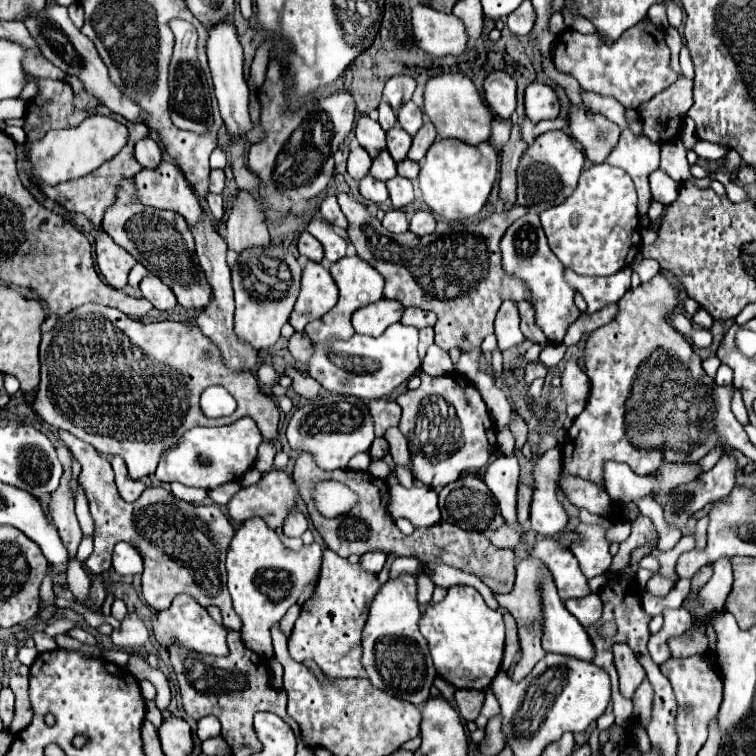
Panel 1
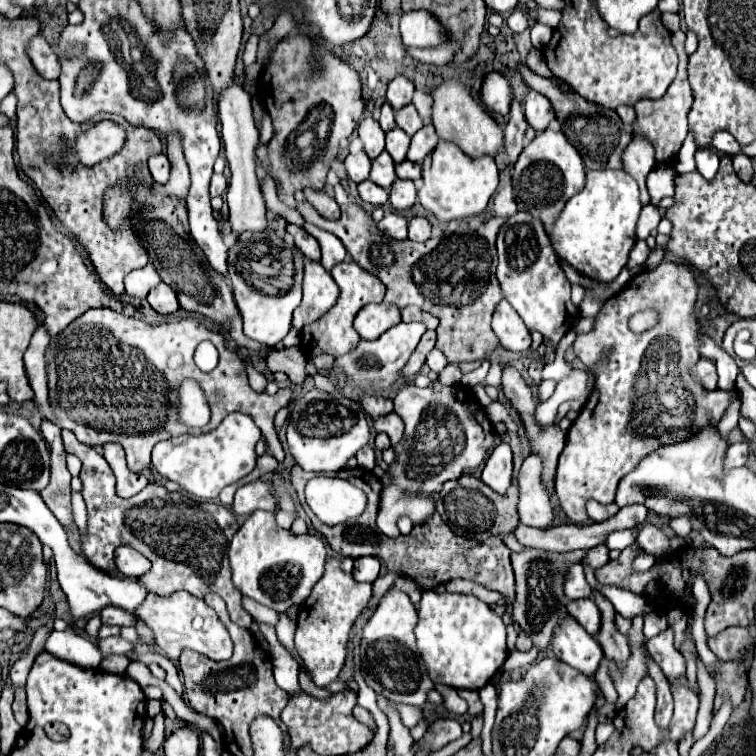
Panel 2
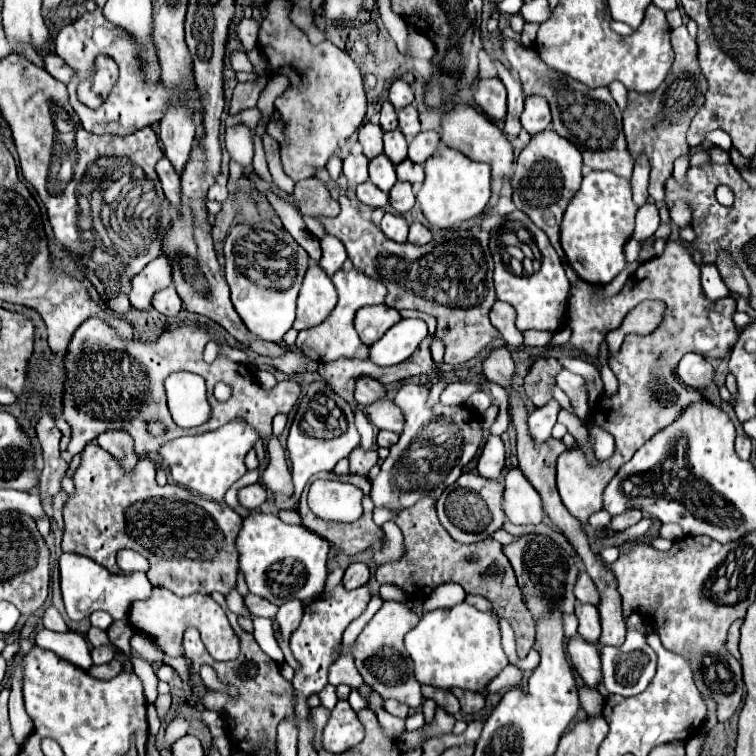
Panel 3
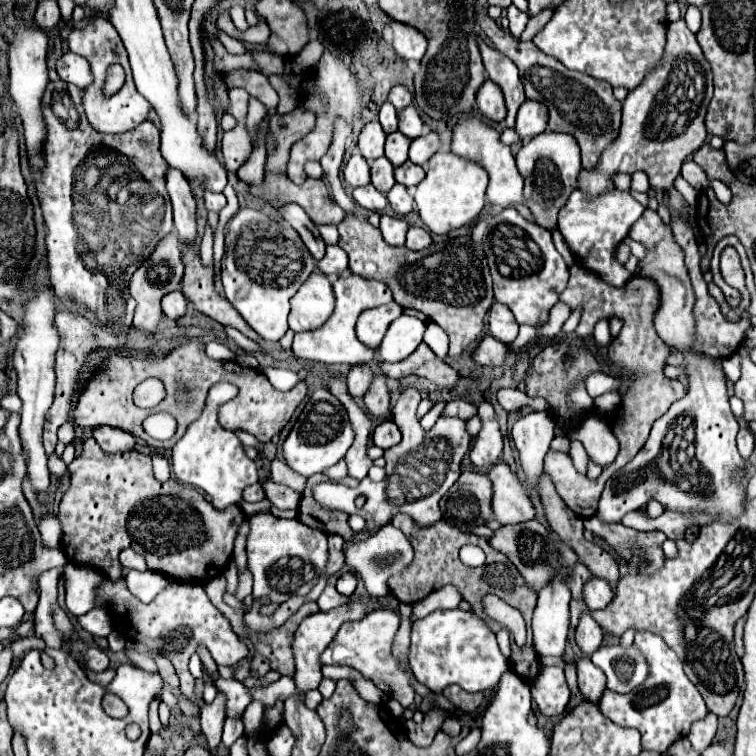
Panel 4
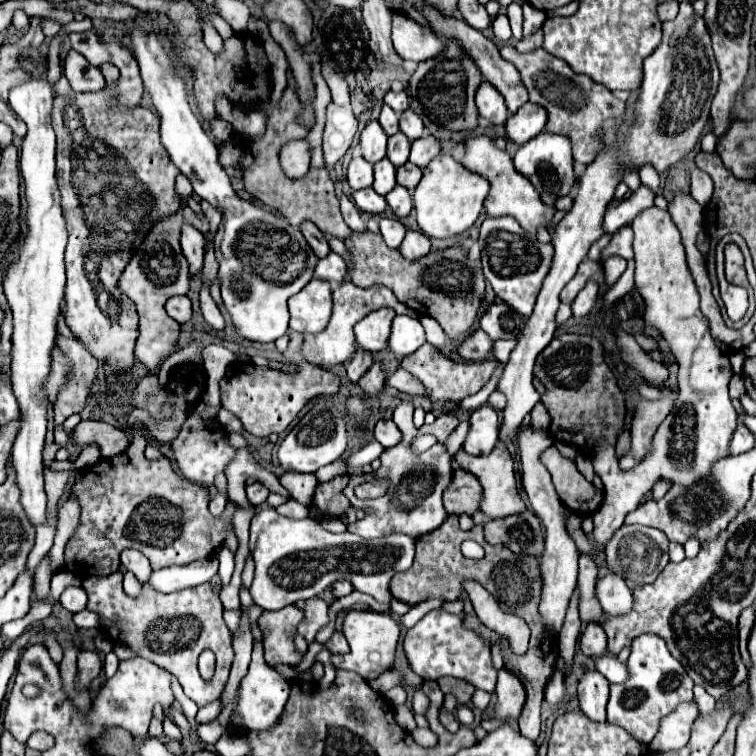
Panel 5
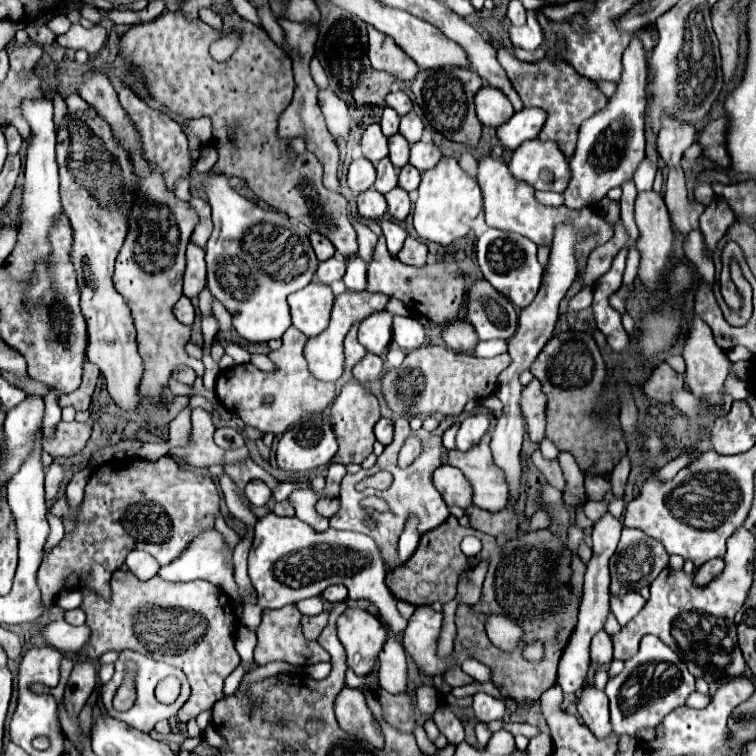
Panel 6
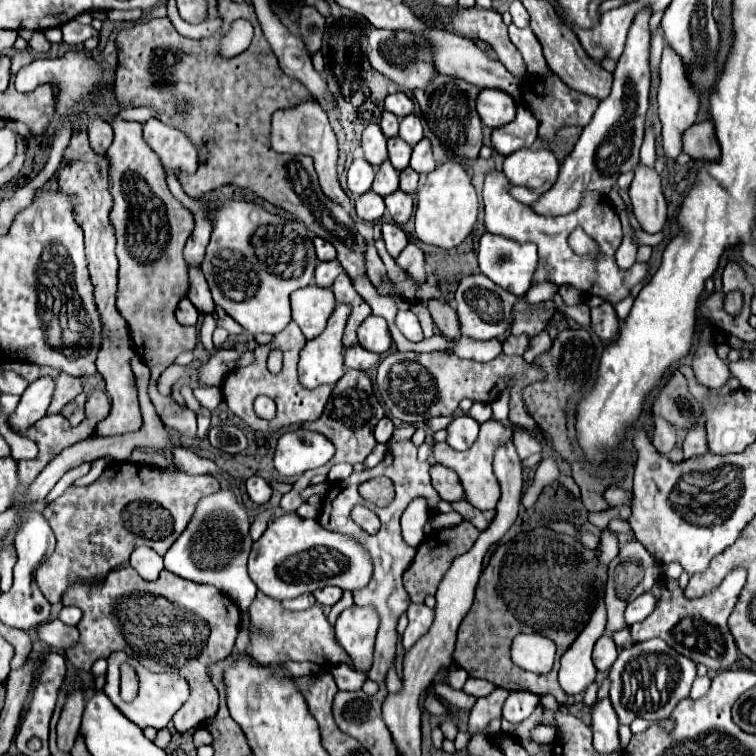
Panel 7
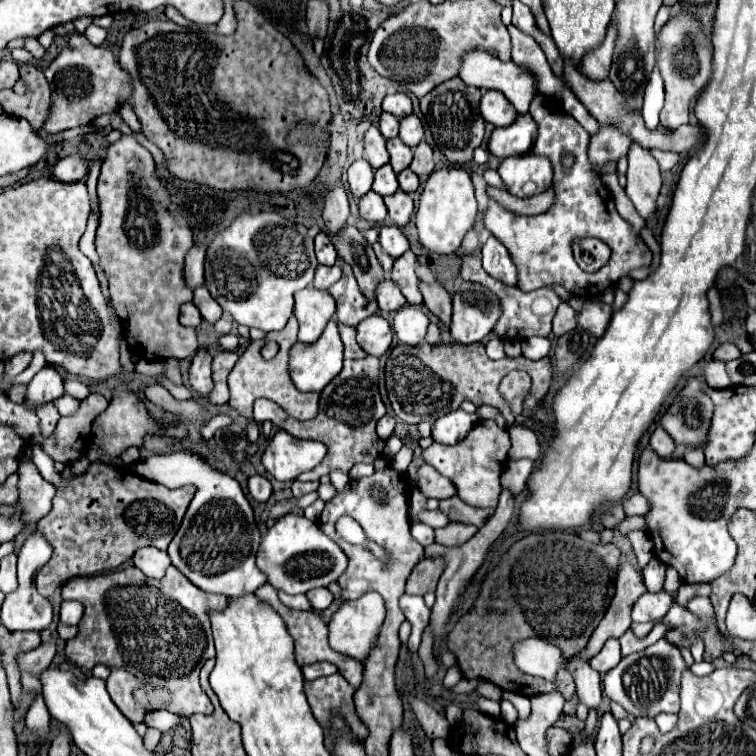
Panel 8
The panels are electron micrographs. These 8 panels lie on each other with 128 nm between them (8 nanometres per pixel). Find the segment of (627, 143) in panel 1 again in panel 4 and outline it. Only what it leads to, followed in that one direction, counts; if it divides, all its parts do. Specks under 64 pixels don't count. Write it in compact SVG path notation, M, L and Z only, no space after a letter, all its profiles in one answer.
M634 172L632 174L632 186L630 190L636 190L636 192L648 192L648 176L644 176L642 172Z

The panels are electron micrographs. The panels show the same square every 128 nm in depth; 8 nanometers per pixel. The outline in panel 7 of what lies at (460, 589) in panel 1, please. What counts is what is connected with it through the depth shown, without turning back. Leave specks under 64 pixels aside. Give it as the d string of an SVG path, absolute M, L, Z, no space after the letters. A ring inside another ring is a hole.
M410 604L408 606L408 628L402 634L402 646L414 646L432 626L434 610L426 604ZM496 688L496 692L492 692L492 694L476 700L474 708L470 710L470 720L468 720L470 734L482 732L488 722L492 722L496 718L502 718L502 706L504 706L506 696L508 696L506 690Z

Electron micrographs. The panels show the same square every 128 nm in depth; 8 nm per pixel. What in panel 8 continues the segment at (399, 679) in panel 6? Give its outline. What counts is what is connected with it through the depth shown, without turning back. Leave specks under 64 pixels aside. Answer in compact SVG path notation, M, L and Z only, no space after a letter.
M286 514L262 536L256 564L268 576L268 584L276 590L286 594L306 594L312 588L336 582L346 572L348 556L320 530L316 522L302 514Z

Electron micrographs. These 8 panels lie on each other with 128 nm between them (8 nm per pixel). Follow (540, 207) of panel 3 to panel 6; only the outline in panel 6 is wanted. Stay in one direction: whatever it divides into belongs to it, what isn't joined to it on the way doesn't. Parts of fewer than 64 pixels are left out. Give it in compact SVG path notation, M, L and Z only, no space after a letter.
M526 140L514 150L508 168L518 180L528 182L536 190L564 192L570 182L568 160L552 140Z

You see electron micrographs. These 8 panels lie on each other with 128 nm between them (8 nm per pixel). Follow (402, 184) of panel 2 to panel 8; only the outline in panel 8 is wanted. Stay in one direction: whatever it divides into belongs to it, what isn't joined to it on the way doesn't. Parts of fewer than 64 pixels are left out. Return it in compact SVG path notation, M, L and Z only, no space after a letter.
M398 190L392 196L384 196L384 202L386 202L386 208L388 208L390 222L394 222L400 228L406 226L408 220L410 220L410 216L412 216L412 210L414 210L410 194Z

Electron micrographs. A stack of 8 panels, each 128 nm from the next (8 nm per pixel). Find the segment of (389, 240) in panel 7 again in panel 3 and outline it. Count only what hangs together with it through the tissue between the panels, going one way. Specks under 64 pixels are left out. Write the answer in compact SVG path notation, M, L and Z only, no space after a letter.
M386 212L382 222L380 222L380 230L394 242L406 242L406 238L408 238L408 220L400 214Z

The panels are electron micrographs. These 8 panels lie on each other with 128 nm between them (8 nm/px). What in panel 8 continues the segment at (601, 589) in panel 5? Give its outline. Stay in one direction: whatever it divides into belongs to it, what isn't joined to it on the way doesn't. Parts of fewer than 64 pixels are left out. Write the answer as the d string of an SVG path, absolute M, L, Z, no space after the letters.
M664 590L660 592L646 592L638 598L638 602L632 608L632 622L650 622L650 620L660 620L670 604L674 600L670 598L670 594L666 594Z

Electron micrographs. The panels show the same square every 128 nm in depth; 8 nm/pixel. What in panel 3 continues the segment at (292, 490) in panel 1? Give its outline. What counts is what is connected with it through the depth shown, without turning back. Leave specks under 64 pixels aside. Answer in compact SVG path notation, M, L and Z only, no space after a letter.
M252 484L252 486L246 486L238 492L238 502L240 506L248 508L248 510L256 510L260 508L264 502L266 502L266 490L262 484Z

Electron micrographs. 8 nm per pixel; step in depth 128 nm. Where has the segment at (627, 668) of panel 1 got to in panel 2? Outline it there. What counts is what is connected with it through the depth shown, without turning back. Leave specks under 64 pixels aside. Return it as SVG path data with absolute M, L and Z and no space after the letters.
M594 592L594 600L602 612L602 628L600 628L600 646L606 654L608 660L616 662L618 668L624 668L624 664L628 662L630 658L630 646L628 646L628 640L616 632L616 626L612 624L612 616L616 614L612 604L598 592Z

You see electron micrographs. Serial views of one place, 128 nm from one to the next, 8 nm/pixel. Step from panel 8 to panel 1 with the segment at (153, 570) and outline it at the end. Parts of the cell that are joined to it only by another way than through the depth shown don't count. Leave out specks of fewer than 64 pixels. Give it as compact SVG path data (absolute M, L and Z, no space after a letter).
M118 542L114 548L114 556L112 556L112 566L118 574L122 576L134 576L134 574L142 574L142 556L140 552L128 544L128 542Z

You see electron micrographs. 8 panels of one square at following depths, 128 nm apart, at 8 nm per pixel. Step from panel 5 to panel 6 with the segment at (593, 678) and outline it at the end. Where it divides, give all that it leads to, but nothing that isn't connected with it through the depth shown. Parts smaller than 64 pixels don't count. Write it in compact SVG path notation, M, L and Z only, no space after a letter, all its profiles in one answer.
M594 684L584 686L576 706L578 706L578 714L582 716L584 724L592 730L594 736L604 738L604 736L612 734L608 698L602 690L598 690Z

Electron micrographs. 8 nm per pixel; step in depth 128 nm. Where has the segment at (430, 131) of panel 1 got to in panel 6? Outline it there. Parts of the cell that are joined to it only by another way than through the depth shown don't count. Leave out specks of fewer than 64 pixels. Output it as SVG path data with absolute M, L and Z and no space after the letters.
M416 142L410 146L410 164L418 168L420 172L426 172L426 168L432 168L442 158L440 150L432 142Z

